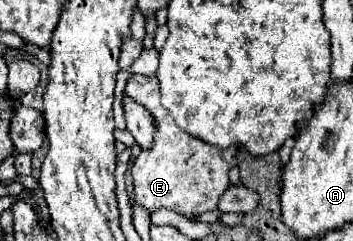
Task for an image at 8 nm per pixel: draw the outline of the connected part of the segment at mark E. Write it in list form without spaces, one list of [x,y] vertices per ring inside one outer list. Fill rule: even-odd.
[[[132,75],[124,91],[134,101],[144,105],[156,121],[152,149],[142,149],[130,169],[136,187],[136,203],[146,207],[148,213],[154,213],[158,209],[172,209],[184,217],[200,217],[206,211],[214,211],[220,195],[230,185],[228,171],[236,165],[238,147],[230,145],[226,149],[220,149],[182,131],[160,103],[160,89],[156,77]]]

